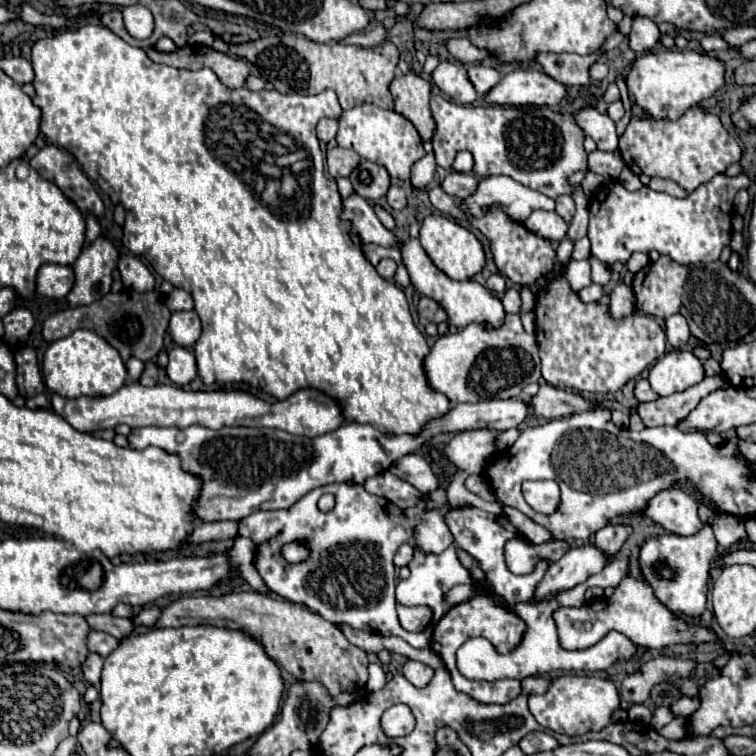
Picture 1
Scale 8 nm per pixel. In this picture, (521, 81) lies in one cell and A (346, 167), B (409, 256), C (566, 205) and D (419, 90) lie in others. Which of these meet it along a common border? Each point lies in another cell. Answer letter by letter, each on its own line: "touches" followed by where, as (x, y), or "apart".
A: apart
B: apart
C: apart
D: apart

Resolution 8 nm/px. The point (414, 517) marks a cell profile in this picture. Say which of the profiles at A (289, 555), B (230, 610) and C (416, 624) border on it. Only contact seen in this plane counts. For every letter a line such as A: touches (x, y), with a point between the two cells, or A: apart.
A: touches (295, 540)
B: touches (308, 608)
C: touches (402, 625)

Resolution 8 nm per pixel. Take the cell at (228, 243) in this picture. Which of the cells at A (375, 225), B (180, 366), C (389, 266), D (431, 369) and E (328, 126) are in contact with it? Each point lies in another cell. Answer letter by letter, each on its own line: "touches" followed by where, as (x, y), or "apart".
A: touches (350, 222)
B: touches (195, 362)
C: touches (382, 276)
D: touches (428, 383)
E: touches (318, 121)

